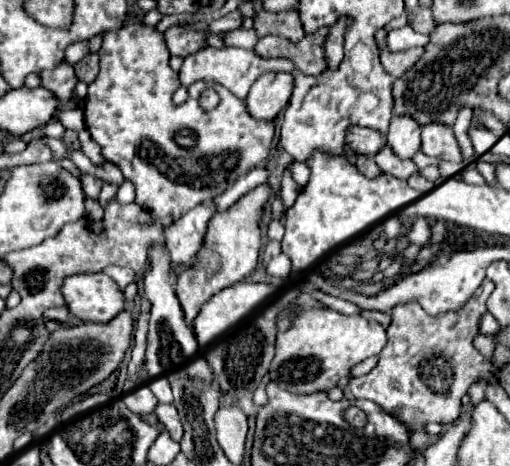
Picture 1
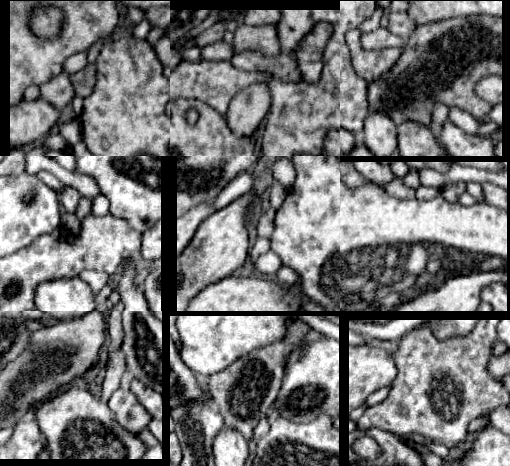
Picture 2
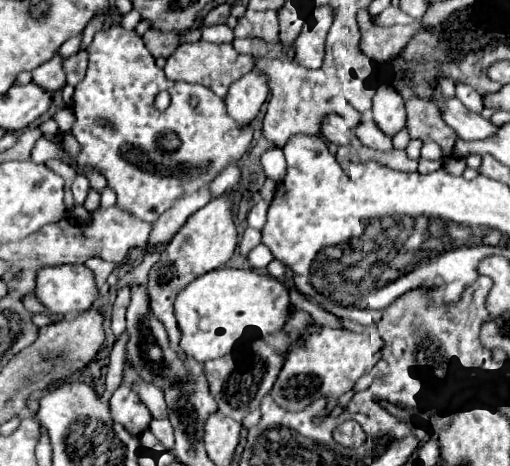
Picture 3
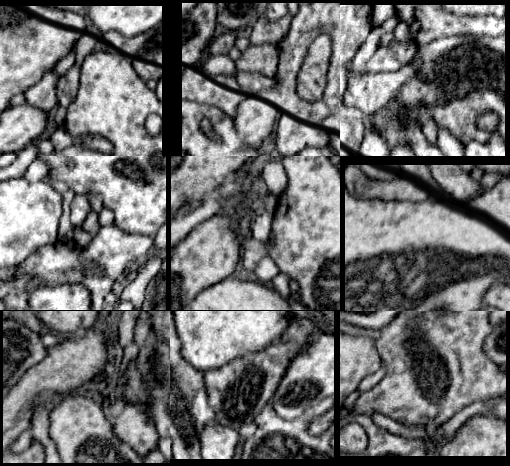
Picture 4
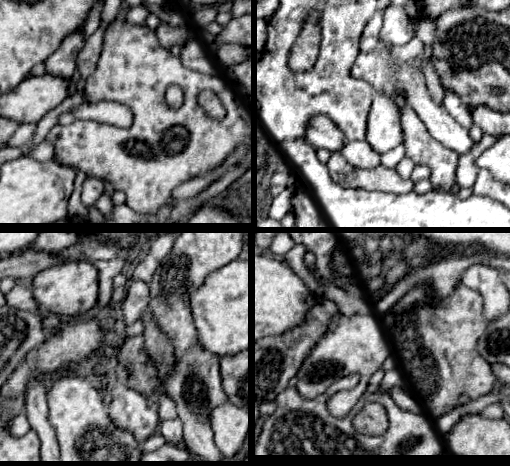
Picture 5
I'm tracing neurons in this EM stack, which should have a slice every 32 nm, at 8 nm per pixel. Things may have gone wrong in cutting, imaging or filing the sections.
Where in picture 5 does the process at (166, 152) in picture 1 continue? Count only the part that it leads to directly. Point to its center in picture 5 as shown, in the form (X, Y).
(164, 149)

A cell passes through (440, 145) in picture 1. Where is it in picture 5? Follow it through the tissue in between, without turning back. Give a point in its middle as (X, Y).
(423, 149)

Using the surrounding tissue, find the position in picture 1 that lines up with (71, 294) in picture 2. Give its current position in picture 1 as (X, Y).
(97, 288)

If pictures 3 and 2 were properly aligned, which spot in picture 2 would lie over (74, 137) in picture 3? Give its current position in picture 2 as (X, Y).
(86, 150)

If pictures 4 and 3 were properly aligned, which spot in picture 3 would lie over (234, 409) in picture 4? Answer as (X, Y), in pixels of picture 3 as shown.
(236, 398)

